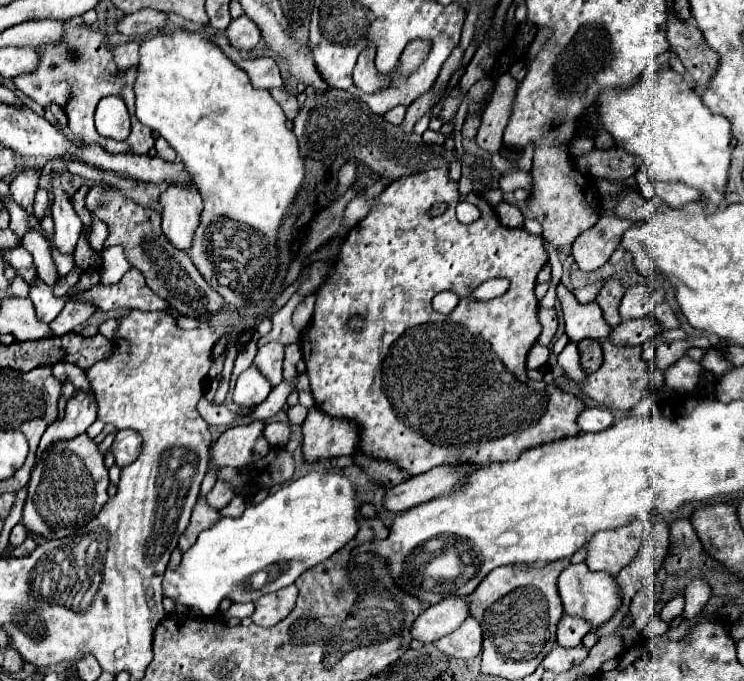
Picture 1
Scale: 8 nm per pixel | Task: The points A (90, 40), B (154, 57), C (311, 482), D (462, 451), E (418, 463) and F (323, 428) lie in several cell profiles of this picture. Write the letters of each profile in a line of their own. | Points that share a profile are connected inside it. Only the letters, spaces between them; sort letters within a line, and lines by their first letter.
A
B
C
D E
F

